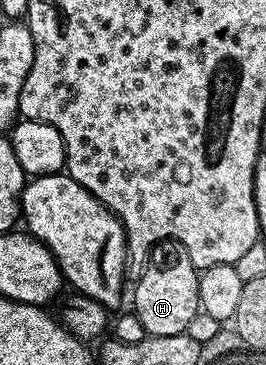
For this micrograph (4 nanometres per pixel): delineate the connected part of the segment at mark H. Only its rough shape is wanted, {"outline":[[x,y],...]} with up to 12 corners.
{"outline":[[183,244],[149,252],[132,313],[146,335],[185,333],[201,309]]}

